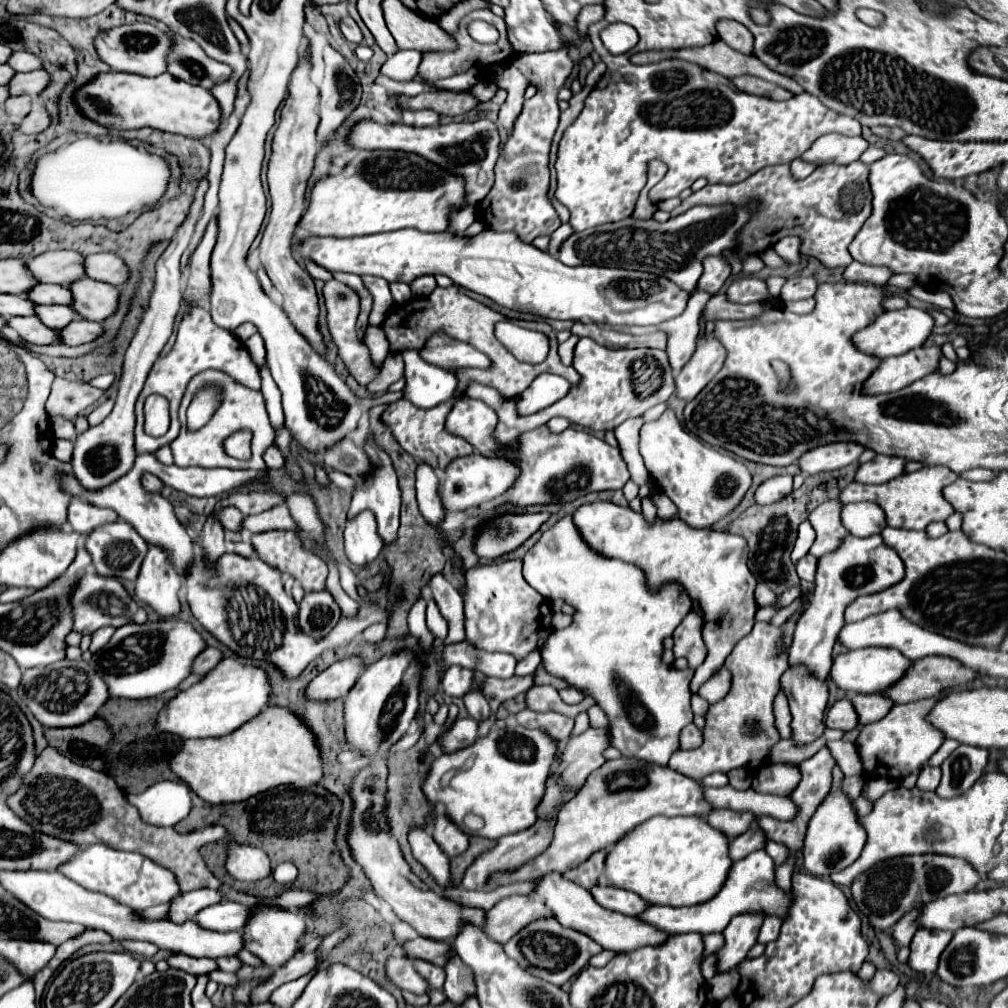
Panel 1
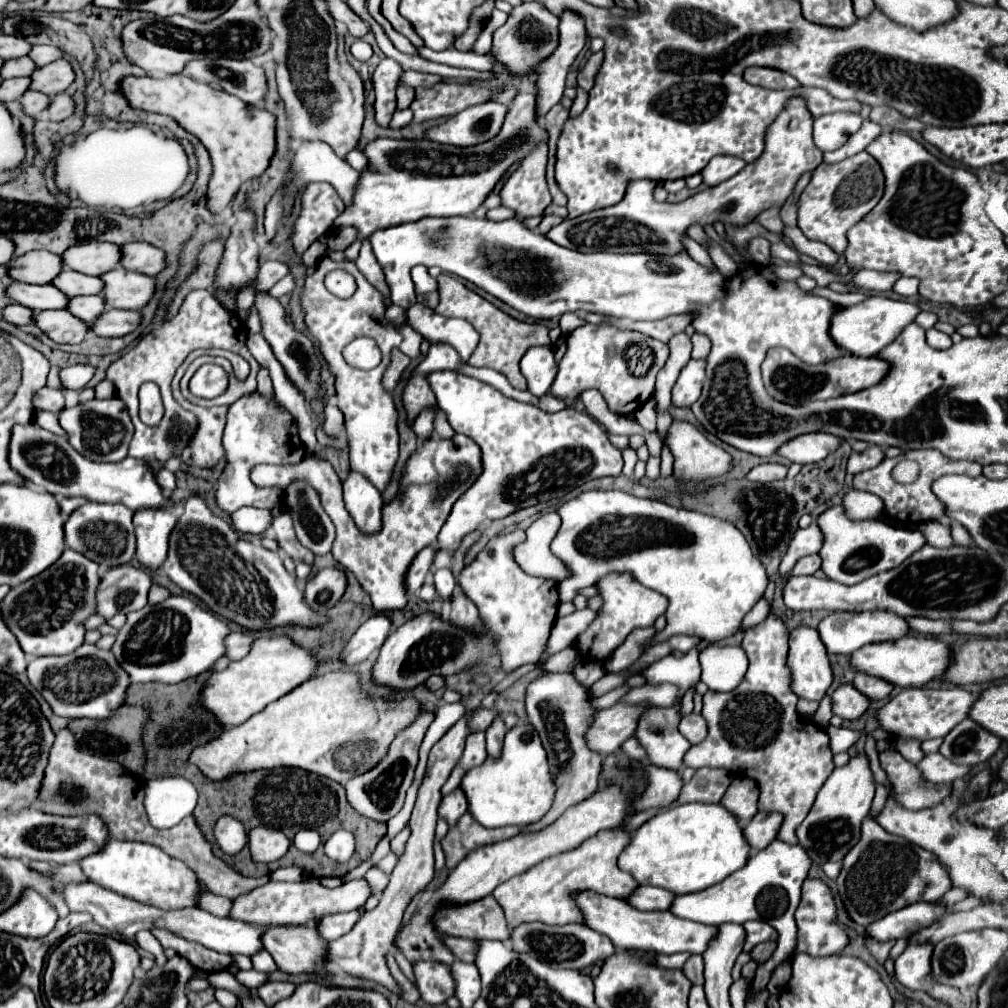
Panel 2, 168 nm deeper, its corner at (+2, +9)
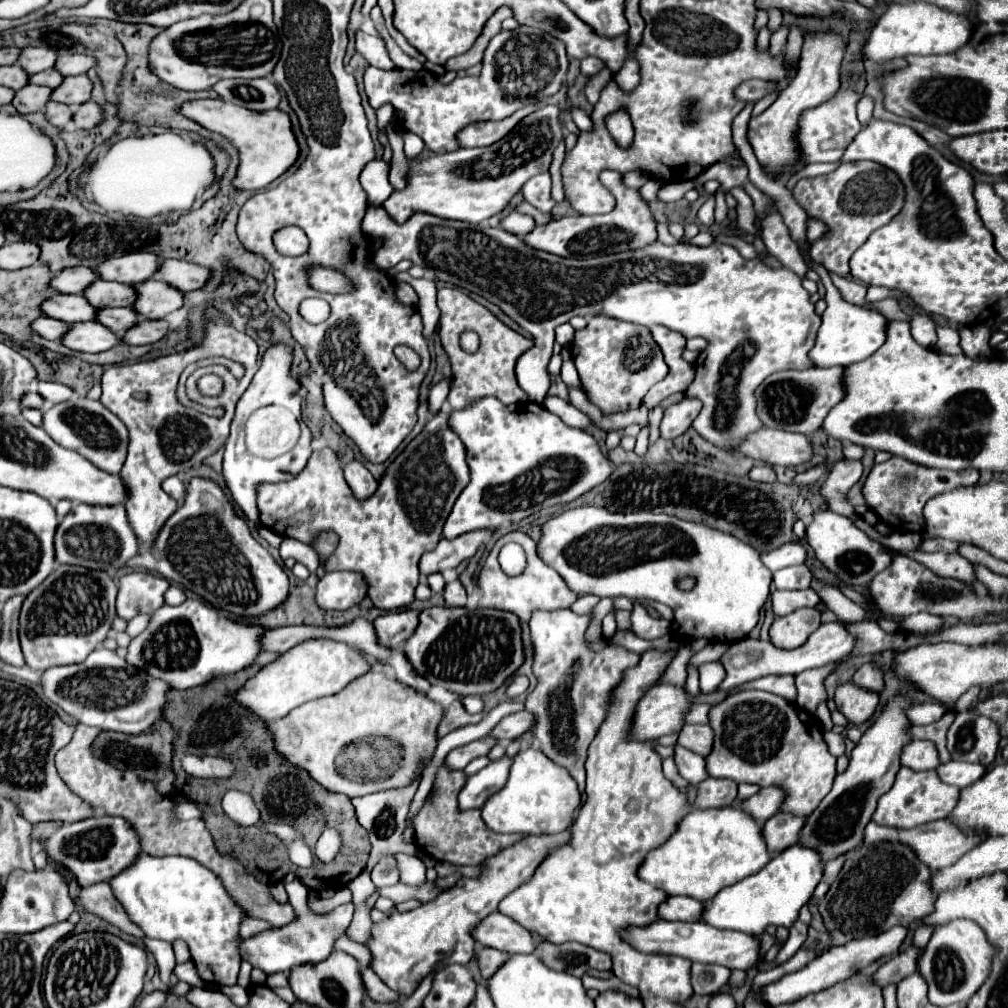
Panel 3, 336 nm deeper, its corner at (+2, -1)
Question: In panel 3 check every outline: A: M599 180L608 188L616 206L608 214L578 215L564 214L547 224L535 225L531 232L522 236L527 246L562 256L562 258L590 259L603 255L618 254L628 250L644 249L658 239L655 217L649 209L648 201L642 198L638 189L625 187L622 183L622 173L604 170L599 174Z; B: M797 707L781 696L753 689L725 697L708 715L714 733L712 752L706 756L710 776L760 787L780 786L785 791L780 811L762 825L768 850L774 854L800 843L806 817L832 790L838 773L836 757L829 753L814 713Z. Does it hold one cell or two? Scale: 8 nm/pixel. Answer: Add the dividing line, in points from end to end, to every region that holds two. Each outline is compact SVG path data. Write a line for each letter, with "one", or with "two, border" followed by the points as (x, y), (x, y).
A: one
B: two, border (780, 811), (792, 812), (805, 817)

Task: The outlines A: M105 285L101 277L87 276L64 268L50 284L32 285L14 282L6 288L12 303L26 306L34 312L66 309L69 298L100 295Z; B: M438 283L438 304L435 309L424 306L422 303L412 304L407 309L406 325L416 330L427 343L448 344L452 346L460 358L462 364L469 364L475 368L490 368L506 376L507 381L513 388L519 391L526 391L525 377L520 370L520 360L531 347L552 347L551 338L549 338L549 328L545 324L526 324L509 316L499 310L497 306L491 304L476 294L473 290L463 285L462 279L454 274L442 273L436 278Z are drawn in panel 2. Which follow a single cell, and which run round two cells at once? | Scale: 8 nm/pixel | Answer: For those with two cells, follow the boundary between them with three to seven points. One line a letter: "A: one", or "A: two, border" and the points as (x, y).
A: two, border (50, 282), (59, 290), (69, 297)
B: two, border (434, 309), (439, 314), (465, 319), (478, 333), (477, 346), (469, 357), (468, 363)

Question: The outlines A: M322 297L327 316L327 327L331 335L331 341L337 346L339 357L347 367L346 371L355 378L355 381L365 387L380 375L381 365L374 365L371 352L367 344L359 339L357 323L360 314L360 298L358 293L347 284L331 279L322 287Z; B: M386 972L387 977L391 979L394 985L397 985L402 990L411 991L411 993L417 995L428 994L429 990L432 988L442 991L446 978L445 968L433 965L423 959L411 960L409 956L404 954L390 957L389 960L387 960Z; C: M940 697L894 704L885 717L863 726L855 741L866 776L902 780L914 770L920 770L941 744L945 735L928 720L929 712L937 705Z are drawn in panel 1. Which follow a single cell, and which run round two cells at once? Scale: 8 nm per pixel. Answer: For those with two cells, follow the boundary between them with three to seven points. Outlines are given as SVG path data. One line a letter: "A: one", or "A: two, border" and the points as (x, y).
A: one
B: two, border (412, 960), (412, 965), (427, 979), (432, 987)
C: one

